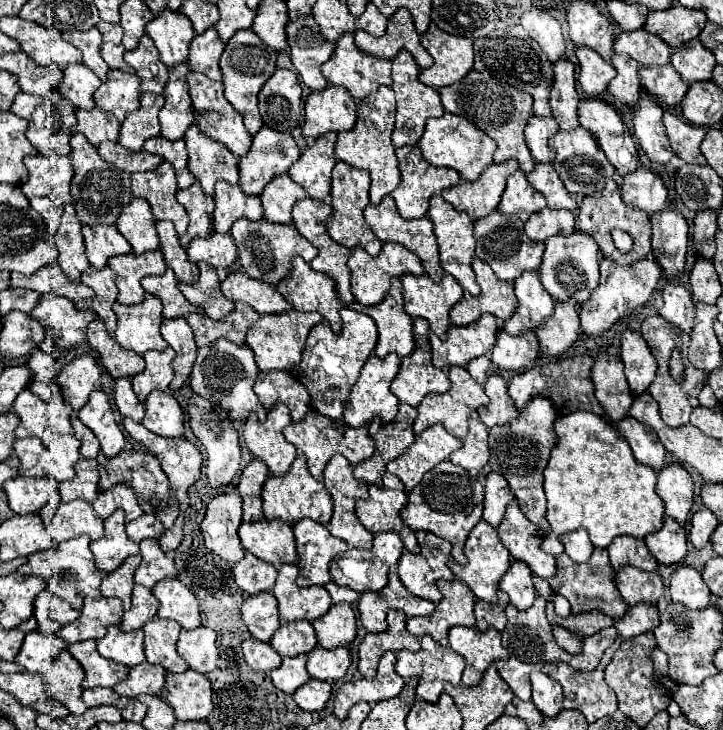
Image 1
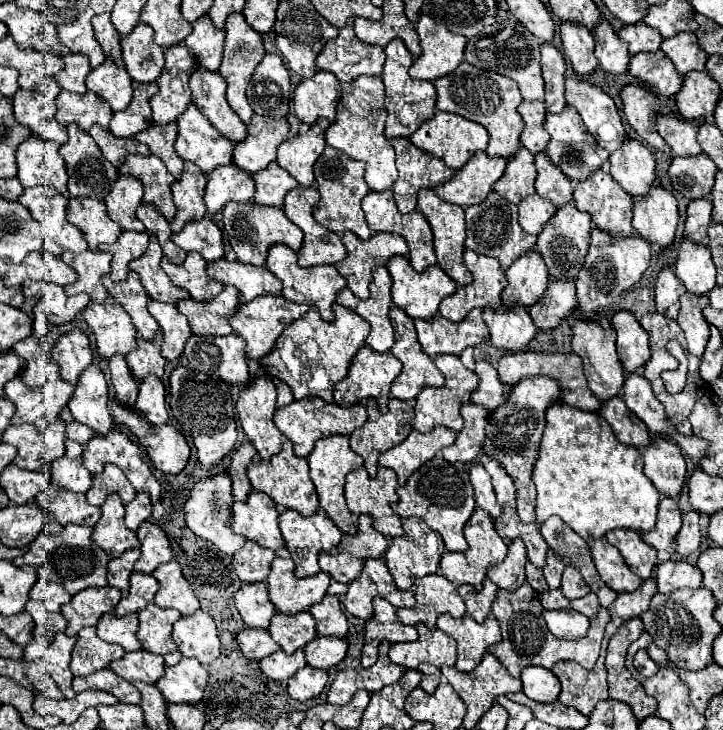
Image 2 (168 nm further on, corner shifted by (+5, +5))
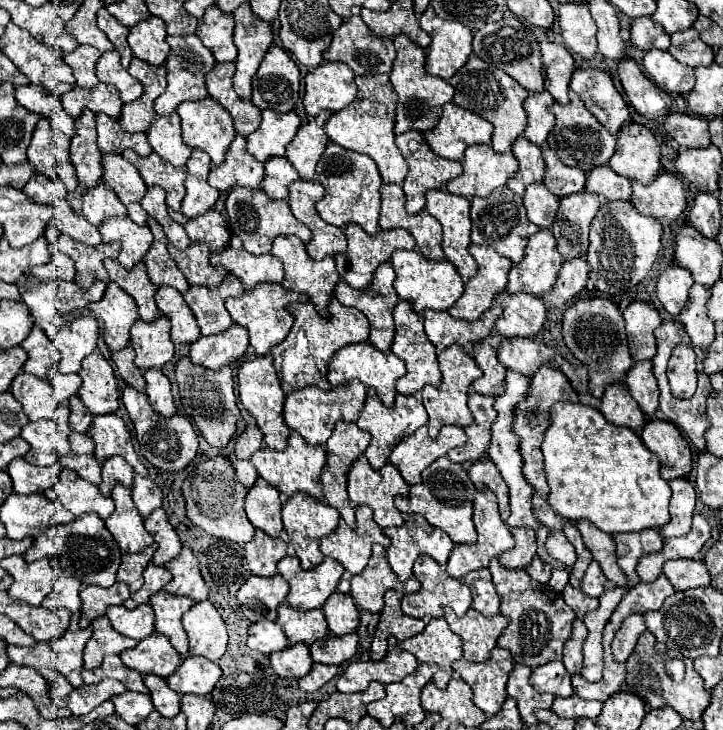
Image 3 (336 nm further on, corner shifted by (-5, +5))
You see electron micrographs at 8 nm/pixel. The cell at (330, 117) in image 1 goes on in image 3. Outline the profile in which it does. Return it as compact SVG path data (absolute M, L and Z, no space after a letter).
M322 62L304 78L304 108L310 116L322 110L338 112L356 98L354 72L340 62Z

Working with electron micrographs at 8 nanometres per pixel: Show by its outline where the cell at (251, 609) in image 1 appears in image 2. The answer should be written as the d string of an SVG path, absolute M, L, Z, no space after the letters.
M266 582L242 584L234 596L234 604L248 628L268 628L270 618L276 614L276 608L268 598Z

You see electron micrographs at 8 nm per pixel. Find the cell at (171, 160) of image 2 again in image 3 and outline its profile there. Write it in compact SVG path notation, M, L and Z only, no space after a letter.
M170 114L170 116L158 116L150 128L146 130L148 142L152 146L152 150L166 162L170 162L172 166L184 166L188 156L190 156L190 146L186 146L182 142L182 134L180 134L180 118L178 114Z

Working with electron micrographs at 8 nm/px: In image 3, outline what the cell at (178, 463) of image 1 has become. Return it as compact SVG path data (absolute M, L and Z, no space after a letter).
M126 386L122 390L122 402L132 418L132 424L136 430L136 440L140 444L140 456L144 460L148 460L152 466L162 468L162 470L182 470L194 460L194 456L198 452L198 436L196 436L192 424L184 416L174 414L172 418L162 418L162 414L152 410L146 394L138 392L130 386Z

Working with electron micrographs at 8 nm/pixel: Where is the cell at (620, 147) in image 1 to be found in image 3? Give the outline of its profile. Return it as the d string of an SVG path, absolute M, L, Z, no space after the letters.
M576 68L570 88L582 98L586 108L610 134L618 134L618 130L628 124L628 104L624 102L612 78L604 70Z

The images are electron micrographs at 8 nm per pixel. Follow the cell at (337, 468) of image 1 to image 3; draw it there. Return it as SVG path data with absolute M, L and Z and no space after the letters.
M338 422L338 426L334 428L334 434L330 436L330 440L326 442L326 456L328 456L328 462L326 466L322 468L322 474L320 474L320 484L322 484L322 490L324 490L324 500L336 508L342 516L342 520L352 528L356 526L356 520L354 520L354 508L348 500L348 492L346 492L346 474L352 466L352 462L364 452L364 448L368 446L370 442L370 434L366 434L364 430L360 430L356 426L356 422Z

